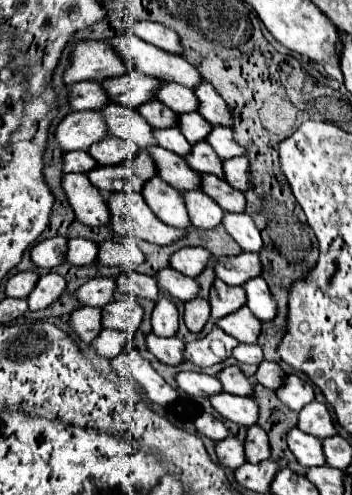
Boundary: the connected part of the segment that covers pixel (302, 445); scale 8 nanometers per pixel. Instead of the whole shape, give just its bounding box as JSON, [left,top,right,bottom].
[287,427,325,467]

